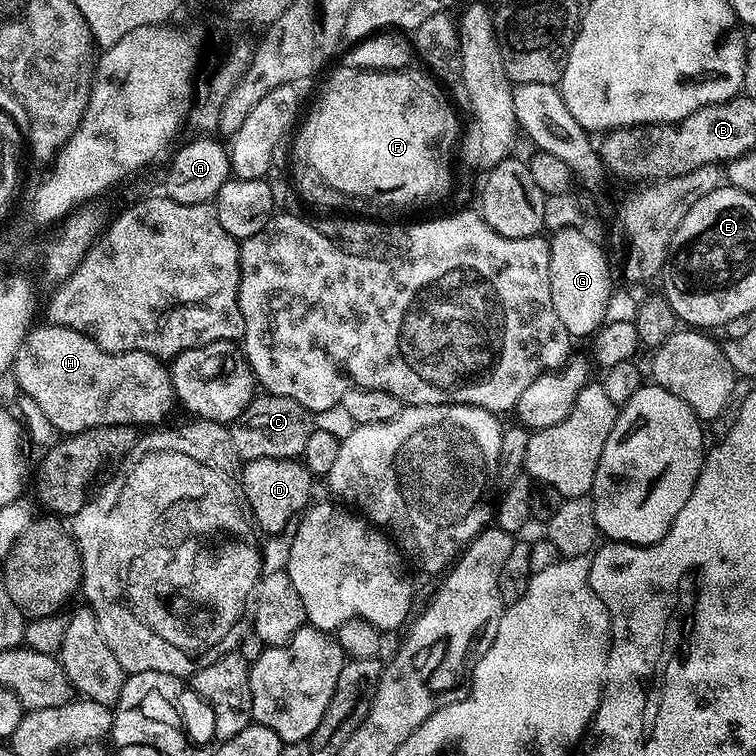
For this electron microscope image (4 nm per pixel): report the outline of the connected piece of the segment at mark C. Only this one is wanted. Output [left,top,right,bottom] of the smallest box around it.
[230,394,313,462]

